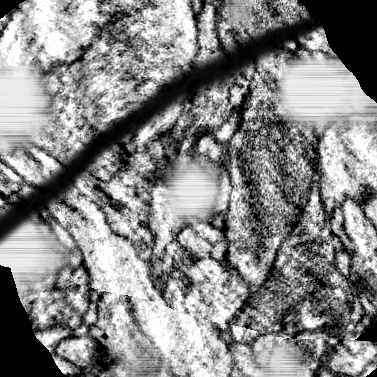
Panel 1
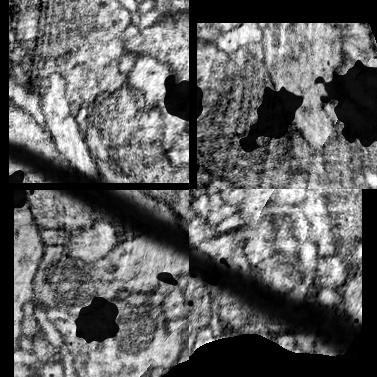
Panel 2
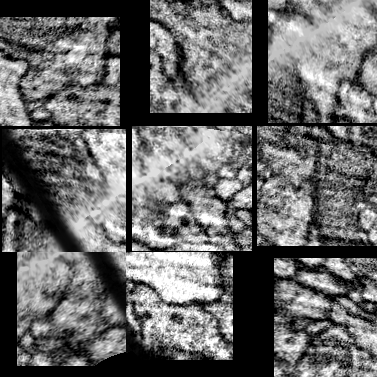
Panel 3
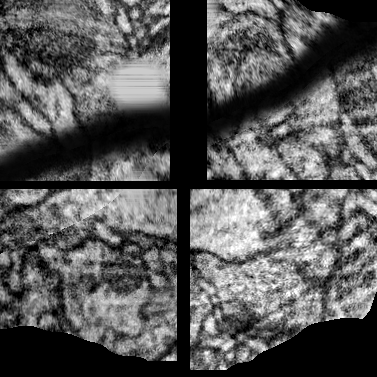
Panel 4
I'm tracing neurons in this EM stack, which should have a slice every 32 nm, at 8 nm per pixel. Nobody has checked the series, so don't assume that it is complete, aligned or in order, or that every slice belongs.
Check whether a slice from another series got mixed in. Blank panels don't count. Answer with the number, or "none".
none

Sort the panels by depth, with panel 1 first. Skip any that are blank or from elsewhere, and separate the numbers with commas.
1, 3, 4, 2

